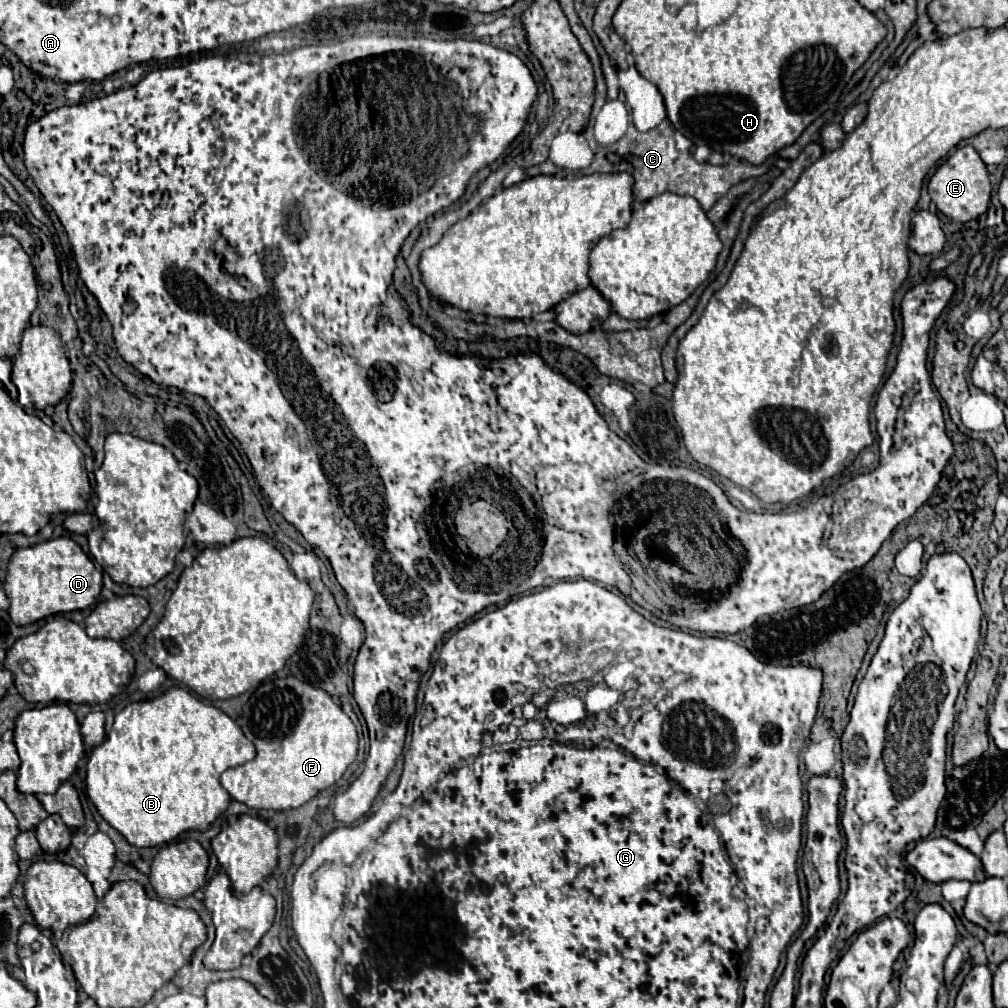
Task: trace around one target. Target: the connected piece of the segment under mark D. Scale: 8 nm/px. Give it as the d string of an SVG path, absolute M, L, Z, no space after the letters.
M67 536L15 550L3 584L11 604L9 616L19 626L33 624L59 612L85 610L97 602L102 587L103 576L95 562Z

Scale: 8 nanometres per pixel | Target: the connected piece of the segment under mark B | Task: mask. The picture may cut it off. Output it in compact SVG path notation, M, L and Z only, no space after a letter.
M173 686L173 688L169 688L165 694L161 694L161 696L157 696L157 698L149 698L149 700L141 700L141 702L133 702L133 704L125 706L125 708L115 716L113 730L109 732L109 736L105 738L105 742L99 744L99 746L93 750L93 754L91 754L89 762L87 762L87 768L89 768L89 770L87 770L87 778L85 778L85 782L87 782L87 794L89 794L91 802L95 804L97 812L99 812L117 832L121 832L129 844L133 844L133 846L137 846L137 848L143 848L143 846L159 846L159 844L165 844L165 842L175 840L179 834L183 834L183 832L187 832L187 830L201 830L201 832L207 830L209 824L213 824L215 818L217 818L217 816L229 806L229 802L231 802L229 792L219 784L219 776L221 776L225 770L233 768L233 766L241 766L241 764L253 760L253 756L255 756L253 744L245 738L245 734L241 732L241 728L239 728L225 712L221 712L219 708L215 708L215 706L211 706L211 704L201 702L201 700L199 700L197 696L193 696L189 690Z

